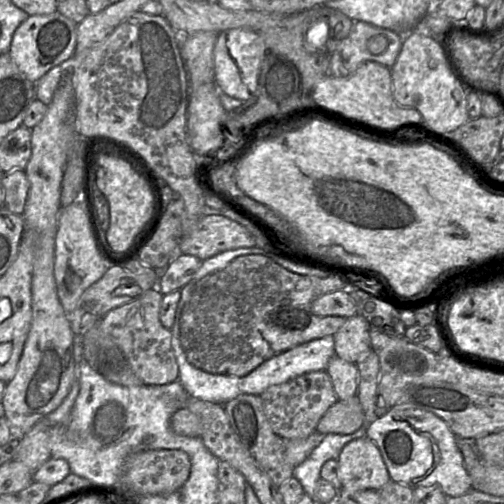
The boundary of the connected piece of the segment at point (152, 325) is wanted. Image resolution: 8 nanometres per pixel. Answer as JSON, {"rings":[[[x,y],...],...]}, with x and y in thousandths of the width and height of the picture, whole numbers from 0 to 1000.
{"rings":[[[312,569],[302,571],[268,595],[222,613],[198,635],[198,655],[240,692],[264,738],[290,764],[327,764],[355,752],[339,659],[315,633],[323,587]]]}

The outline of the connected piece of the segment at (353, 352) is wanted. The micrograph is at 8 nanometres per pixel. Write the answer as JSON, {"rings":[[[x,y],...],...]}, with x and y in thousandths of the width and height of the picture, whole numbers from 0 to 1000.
{"rings":[[[718,625],[687,633],[685,643],[663,665],[665,706],[708,722],[718,708],[738,696],[734,643]]]}

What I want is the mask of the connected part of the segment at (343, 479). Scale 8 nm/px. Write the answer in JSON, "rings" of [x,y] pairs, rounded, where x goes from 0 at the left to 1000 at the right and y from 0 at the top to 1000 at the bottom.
{"rings":[[[726,865],[685,883],[669,915],[675,974],[754,974],[776,954],[750,885]]]}

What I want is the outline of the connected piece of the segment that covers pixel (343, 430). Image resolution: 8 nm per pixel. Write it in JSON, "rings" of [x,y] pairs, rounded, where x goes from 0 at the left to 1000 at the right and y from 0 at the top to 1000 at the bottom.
{"rings":[[[708,788],[671,796],[633,835],[627,857],[635,861],[700,861],[726,843],[718,804]]]}

